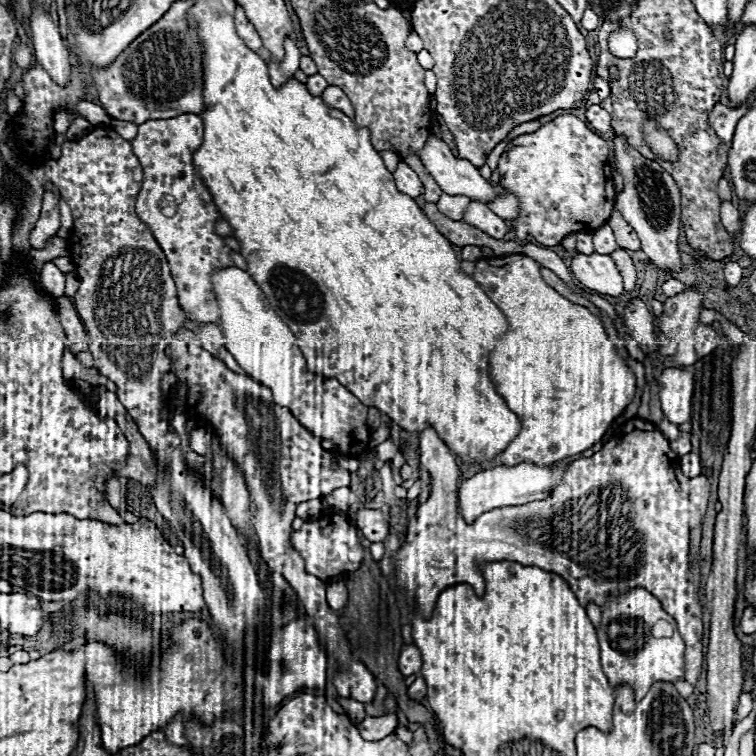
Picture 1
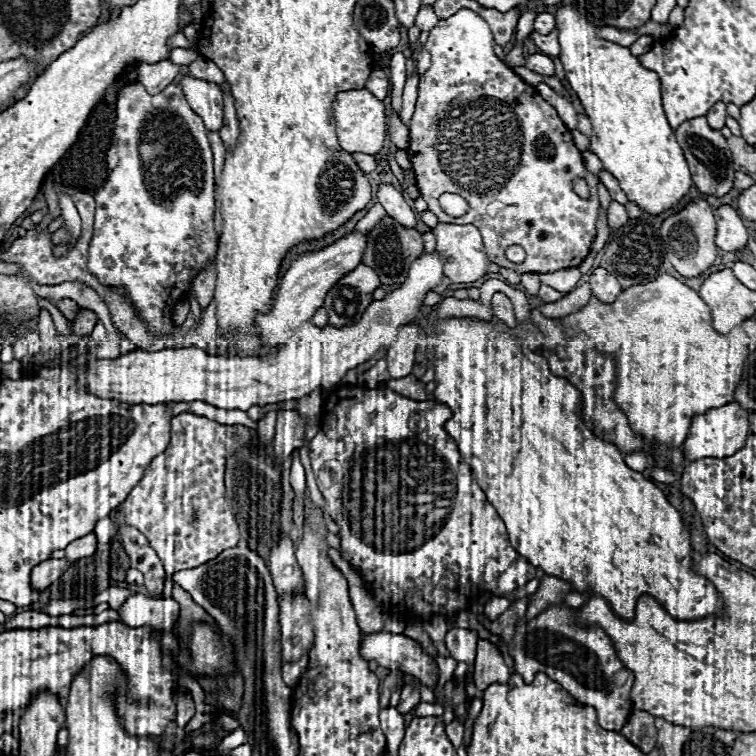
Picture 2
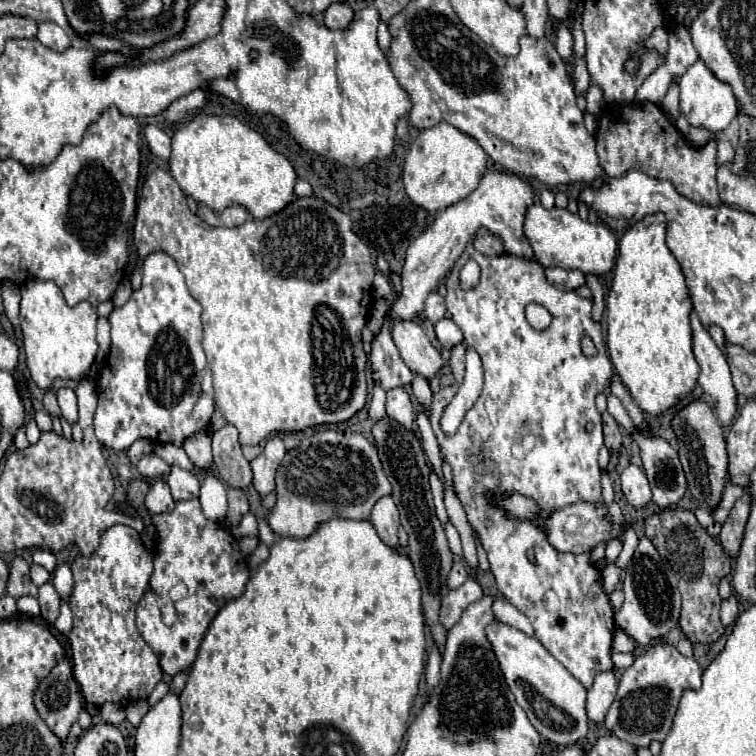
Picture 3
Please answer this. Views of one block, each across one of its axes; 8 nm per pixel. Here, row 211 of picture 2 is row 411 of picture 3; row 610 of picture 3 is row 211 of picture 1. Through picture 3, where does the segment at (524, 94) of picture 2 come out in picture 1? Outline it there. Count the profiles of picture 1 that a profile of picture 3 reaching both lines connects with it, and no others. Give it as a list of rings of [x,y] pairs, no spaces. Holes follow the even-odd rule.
[[[558,116],[540,130],[532,134],[522,134],[514,138],[498,164],[500,170],[500,184],[506,188],[506,192],[512,192],[520,200],[520,218],[516,218],[516,232],[532,234],[536,242],[540,242],[546,248],[558,246],[564,236],[572,232],[594,232],[596,228],[604,226],[614,210],[614,184],[612,184],[612,172],[608,166],[608,144],[588,130],[588,126],[576,118],[576,116]]]

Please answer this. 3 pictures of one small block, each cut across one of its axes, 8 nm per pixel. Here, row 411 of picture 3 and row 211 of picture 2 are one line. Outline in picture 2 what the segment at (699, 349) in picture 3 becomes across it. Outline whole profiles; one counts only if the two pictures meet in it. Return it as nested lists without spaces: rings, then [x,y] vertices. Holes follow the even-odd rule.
[[[726,204],[716,208],[714,216],[716,216],[716,246],[724,252],[736,252],[744,248],[748,232],[738,212]]]

